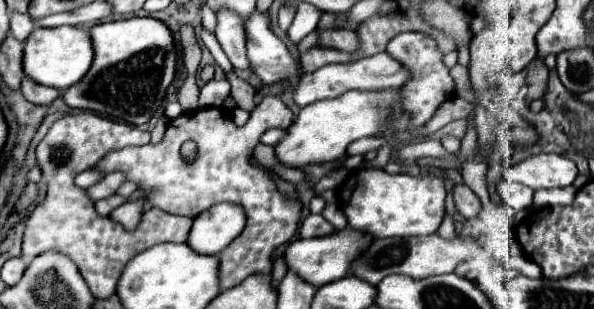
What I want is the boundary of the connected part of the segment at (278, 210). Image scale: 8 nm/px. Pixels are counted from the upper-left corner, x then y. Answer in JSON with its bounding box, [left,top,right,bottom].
[92,97,302,291]

